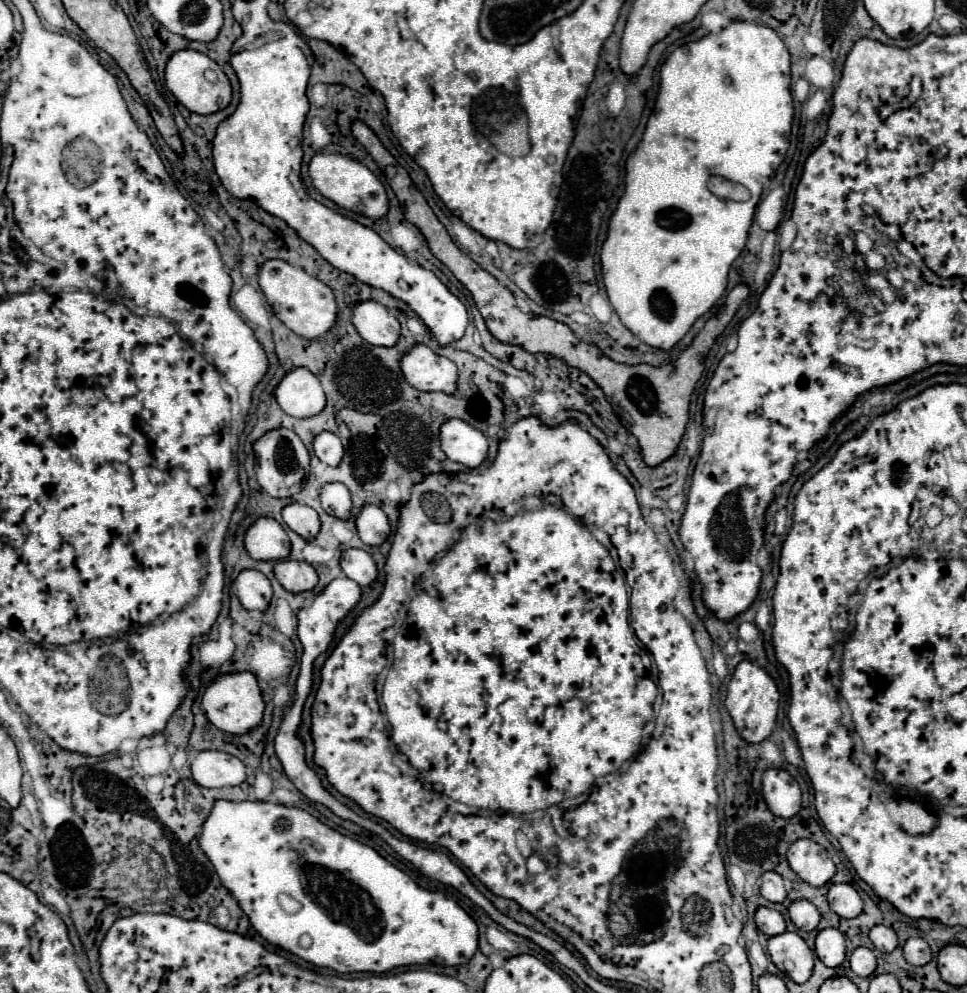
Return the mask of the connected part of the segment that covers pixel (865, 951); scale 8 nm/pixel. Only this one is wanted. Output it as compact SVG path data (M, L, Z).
M856 948L850 956L850 968L856 976L872 976L876 970L876 954L870 948Z

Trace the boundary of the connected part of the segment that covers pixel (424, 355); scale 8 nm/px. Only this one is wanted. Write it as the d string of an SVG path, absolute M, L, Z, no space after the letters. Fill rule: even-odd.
M416 344L400 362L404 378L416 390L454 394L458 382L456 364L434 354L428 346Z

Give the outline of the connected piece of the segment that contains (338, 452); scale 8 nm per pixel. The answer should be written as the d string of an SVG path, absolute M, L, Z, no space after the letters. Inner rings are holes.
M322 432L314 440L314 452L316 452L316 456L324 464L328 464L328 466L340 466L344 448L342 448L342 442L340 442L340 438L336 434Z

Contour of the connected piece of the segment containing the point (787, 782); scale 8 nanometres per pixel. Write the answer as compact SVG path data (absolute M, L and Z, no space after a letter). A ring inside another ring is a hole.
M766 770L762 778L762 794L772 814L792 818L800 810L800 786L786 770Z

